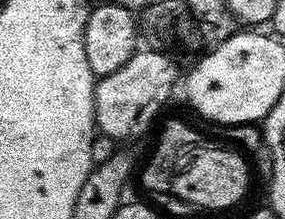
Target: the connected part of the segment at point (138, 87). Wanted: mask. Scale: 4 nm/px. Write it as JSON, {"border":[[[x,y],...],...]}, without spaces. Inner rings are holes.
{"border":[[[151,49],[137,50],[116,72],[103,75],[96,82],[95,120],[99,133],[118,142],[142,135],[171,96],[178,76],[175,59],[163,51]]]}

